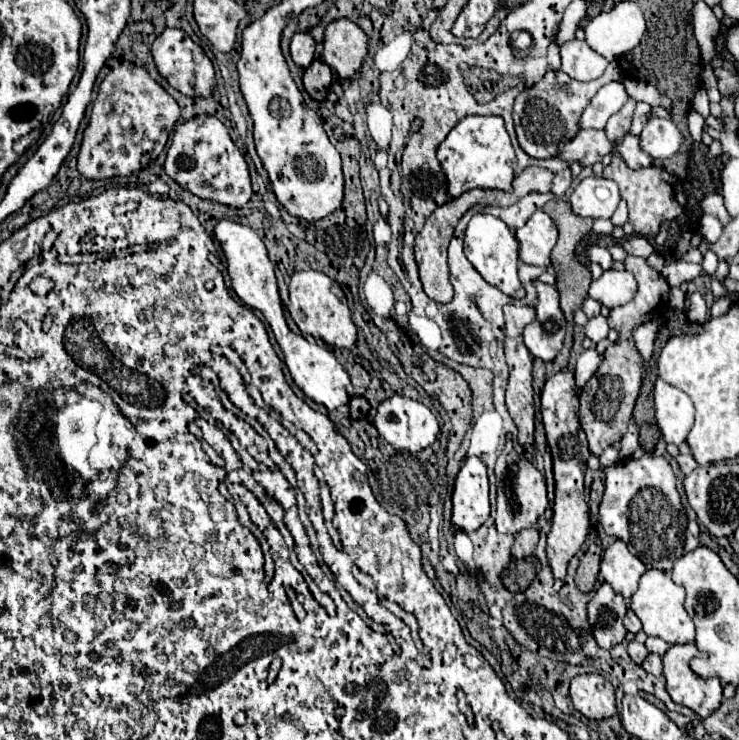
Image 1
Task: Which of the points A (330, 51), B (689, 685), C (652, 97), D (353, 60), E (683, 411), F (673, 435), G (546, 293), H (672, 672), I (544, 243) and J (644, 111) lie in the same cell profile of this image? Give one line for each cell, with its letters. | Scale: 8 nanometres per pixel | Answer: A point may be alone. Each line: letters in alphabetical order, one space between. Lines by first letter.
A D
B H
C
E F
G
I
J

